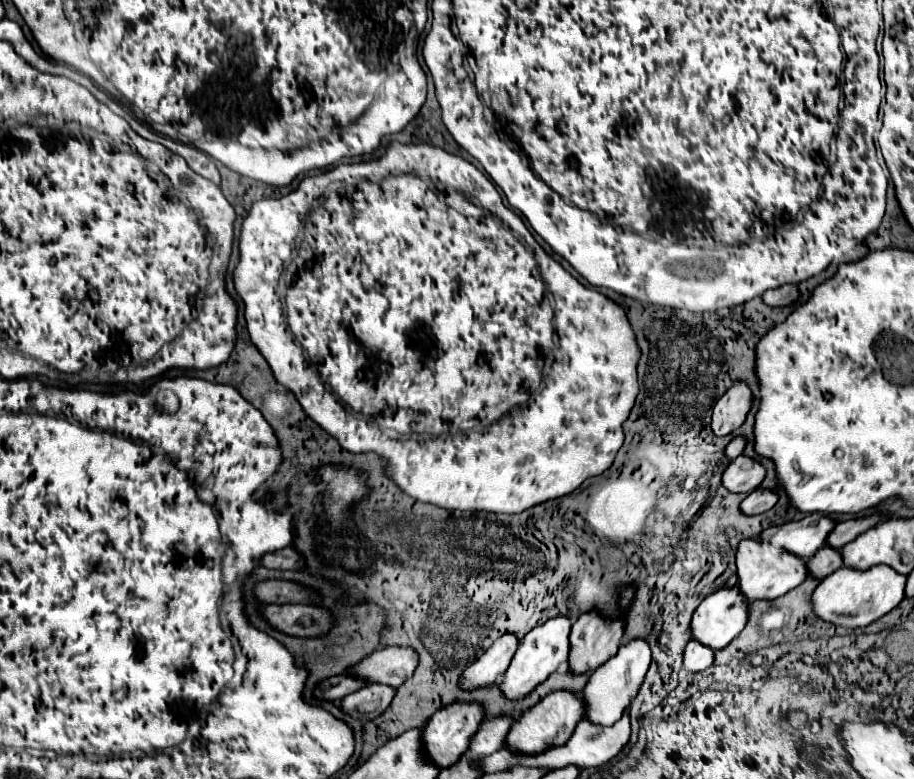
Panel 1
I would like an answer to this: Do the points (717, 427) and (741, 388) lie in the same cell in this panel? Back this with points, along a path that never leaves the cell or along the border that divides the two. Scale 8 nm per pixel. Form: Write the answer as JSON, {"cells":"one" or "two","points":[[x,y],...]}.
{"cells":"one","points":[[717,426],[721,417]]}

